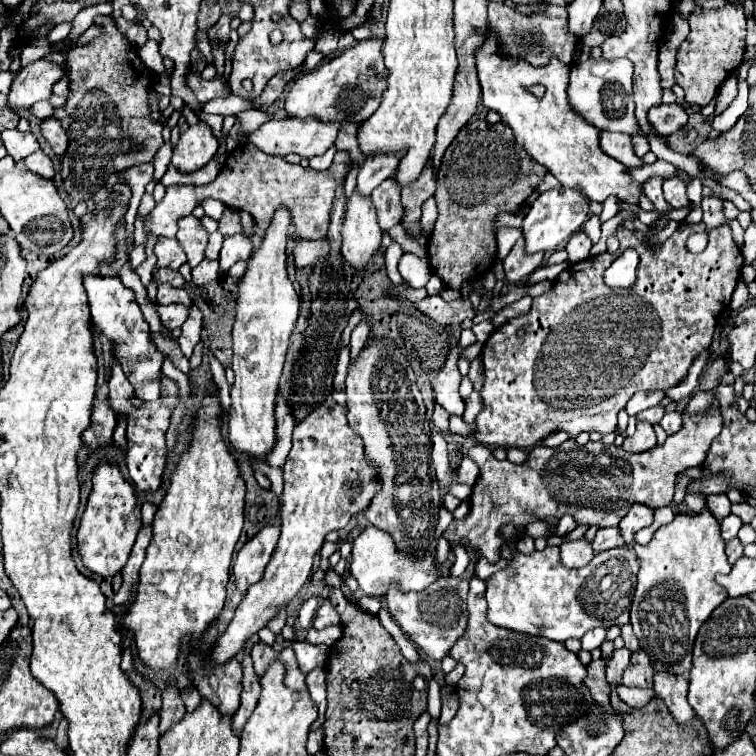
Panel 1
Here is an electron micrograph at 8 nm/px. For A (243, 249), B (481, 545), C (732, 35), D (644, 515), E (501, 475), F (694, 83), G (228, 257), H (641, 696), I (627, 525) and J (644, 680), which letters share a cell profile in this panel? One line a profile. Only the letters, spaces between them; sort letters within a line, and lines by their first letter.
A G
B E
C F
D I
H
J

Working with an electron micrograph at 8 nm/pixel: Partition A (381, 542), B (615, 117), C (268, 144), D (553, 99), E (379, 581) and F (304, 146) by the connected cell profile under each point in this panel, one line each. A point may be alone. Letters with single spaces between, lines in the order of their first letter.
A E
B
C F
D

